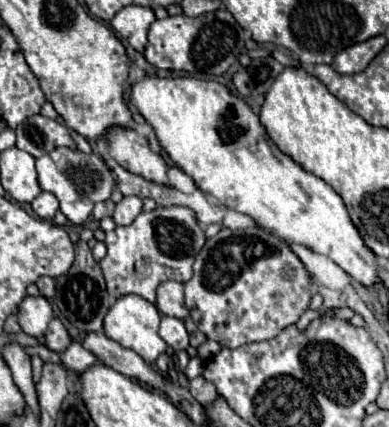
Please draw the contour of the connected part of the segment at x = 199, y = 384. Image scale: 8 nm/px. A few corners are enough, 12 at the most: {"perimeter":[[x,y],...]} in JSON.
{"perimeter":[[202,375],[190,381],[190,393],[202,405],[218,397]]}

